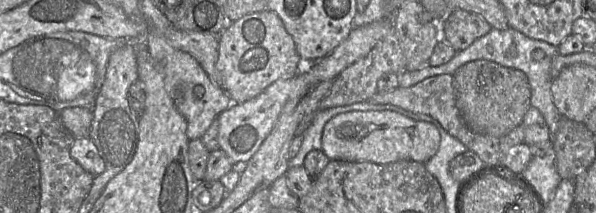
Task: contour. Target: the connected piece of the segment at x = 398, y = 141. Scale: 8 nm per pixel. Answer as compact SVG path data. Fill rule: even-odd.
M351 111L338 114L324 126L322 152L330 160L389 164L396 161L426 163L438 151L440 133L427 122L389 111Z

